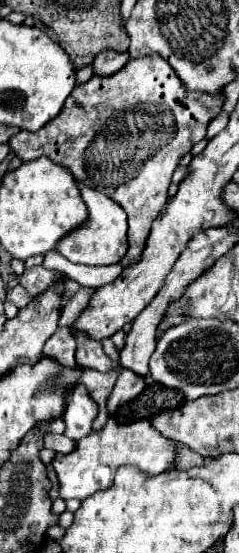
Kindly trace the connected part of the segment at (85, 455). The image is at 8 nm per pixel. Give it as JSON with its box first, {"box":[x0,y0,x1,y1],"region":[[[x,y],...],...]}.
{"box":[53,418,177,500],"region":[[[109,418],[101,432],[91,432],[83,440],[77,442],[77,448],[71,454],[57,454],[53,460],[53,468],[59,478],[59,494],[63,500],[77,498],[85,500],[87,496],[107,490],[113,484],[113,476],[119,466],[133,464],[139,466],[147,474],[161,474],[171,468],[177,460],[175,442],[163,438],[159,430],[153,428],[149,418],[135,420],[131,424],[119,424],[115,418]]]}

